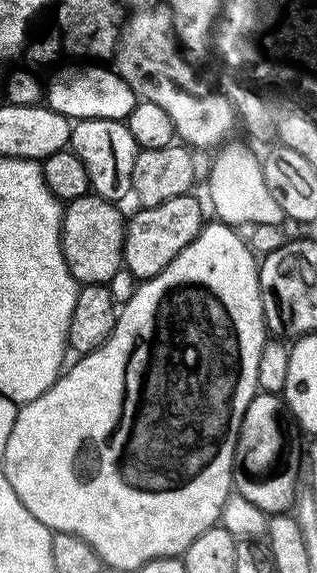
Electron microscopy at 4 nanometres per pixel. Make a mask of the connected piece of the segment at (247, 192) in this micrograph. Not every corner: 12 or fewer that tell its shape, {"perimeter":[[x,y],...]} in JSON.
{"perimeter":[[250,145],[209,168],[209,200],[230,226],[281,224]]}

